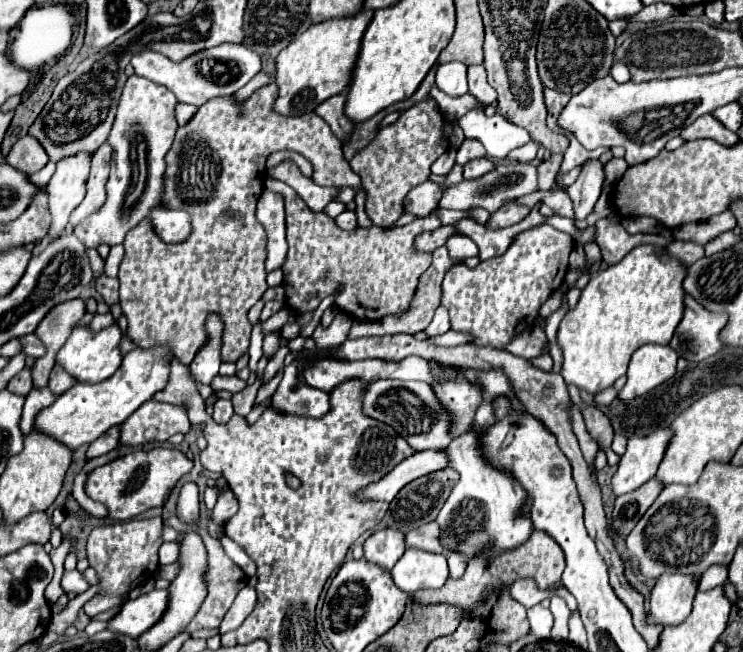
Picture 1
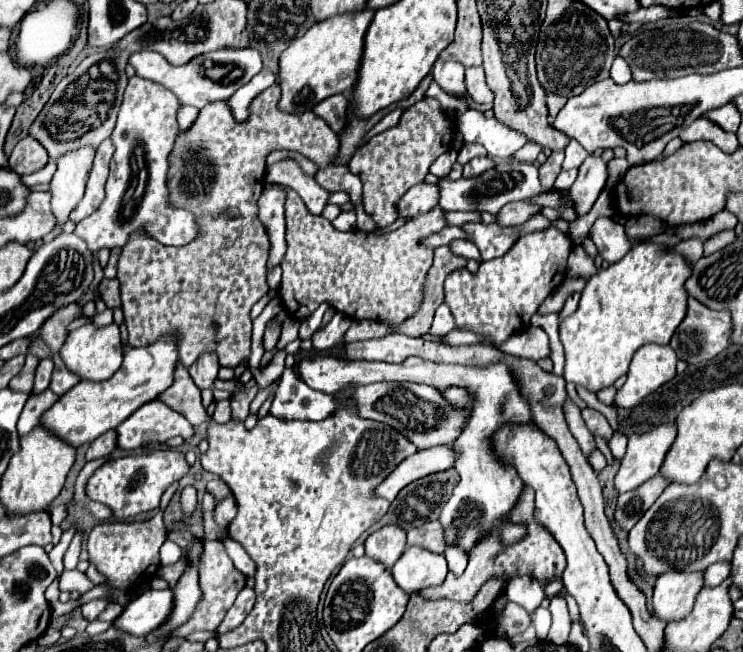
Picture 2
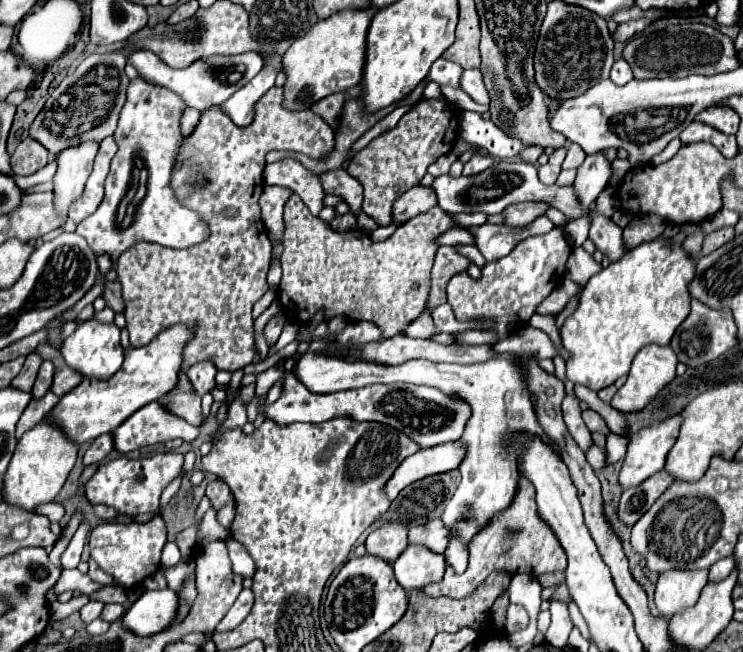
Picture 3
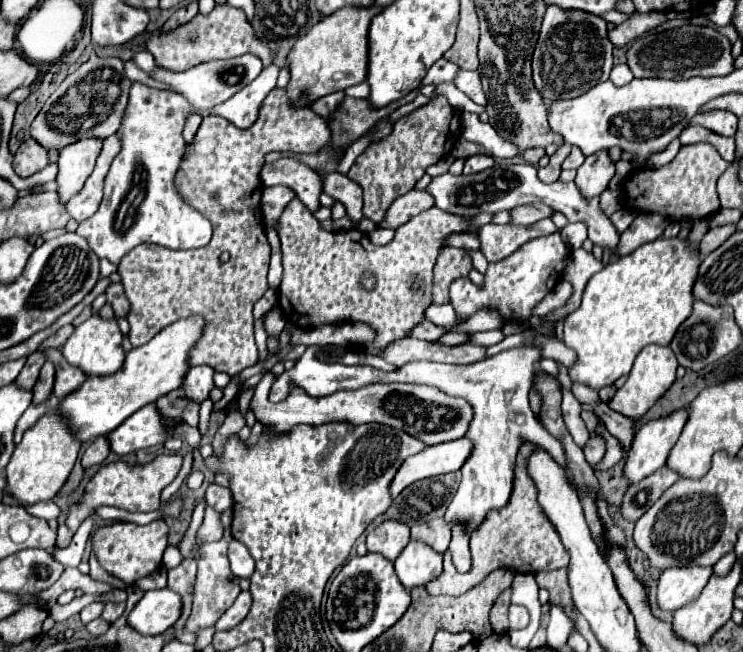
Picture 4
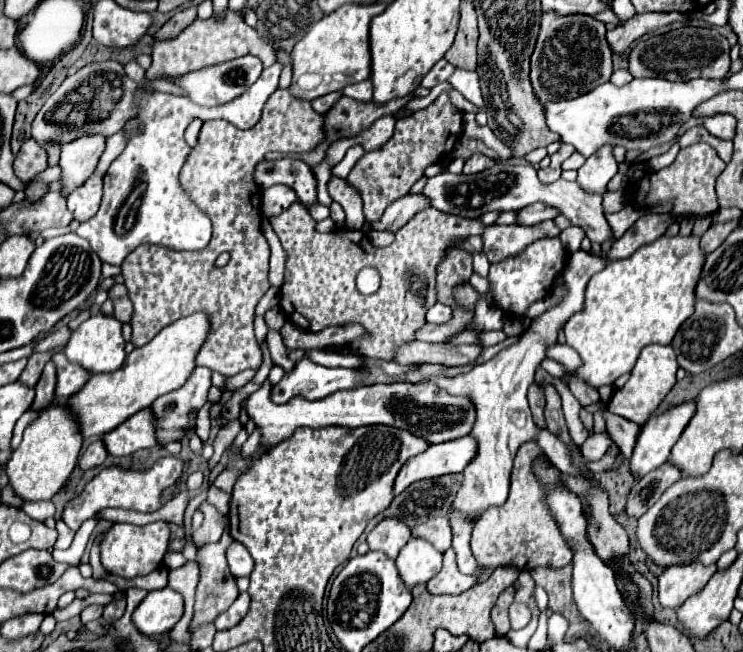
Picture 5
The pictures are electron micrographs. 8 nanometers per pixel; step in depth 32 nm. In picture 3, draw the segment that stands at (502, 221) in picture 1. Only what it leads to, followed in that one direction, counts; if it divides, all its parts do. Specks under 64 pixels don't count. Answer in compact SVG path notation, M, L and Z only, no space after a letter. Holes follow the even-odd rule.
M520 202L520 204L510 204L504 208L504 224L506 226L524 226L532 222L536 216L542 216L546 212L546 204L540 202Z

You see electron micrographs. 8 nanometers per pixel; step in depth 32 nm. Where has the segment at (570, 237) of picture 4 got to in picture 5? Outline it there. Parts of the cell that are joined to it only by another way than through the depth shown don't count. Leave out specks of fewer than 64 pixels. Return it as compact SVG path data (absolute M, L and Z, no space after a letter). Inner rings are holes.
M576 224L568 226L566 230L560 232L560 240L564 240L564 248L568 248L570 252L574 252L576 248L580 248L580 242L586 238L586 232L580 230Z

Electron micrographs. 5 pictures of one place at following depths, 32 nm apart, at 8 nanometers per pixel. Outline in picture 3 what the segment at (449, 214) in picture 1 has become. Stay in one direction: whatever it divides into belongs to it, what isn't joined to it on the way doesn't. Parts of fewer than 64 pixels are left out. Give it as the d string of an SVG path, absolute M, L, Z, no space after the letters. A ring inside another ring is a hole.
M450 214L450 218L458 226L470 226L470 224L484 224L486 222L484 214Z

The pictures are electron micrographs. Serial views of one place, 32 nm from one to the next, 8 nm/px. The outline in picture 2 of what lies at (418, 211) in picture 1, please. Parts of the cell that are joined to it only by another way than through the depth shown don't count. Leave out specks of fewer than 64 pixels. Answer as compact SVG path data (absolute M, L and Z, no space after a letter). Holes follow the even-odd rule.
M416 184L416 188L410 188L404 194L404 200L400 200L400 216L422 216L428 214L434 206L438 206L440 188L436 184Z

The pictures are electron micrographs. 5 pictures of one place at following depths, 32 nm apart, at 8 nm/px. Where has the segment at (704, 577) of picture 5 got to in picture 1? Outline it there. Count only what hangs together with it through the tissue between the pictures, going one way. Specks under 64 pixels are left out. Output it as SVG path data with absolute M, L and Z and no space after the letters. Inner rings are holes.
M668 574L662 576L650 594L650 610L646 612L648 624L678 626L682 624L692 608L698 584L692 584L690 576Z

